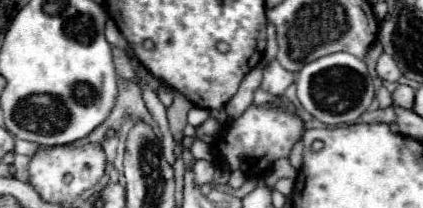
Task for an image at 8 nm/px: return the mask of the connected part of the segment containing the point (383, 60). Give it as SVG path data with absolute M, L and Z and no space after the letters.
M381 54L379 56L375 70L377 70L377 76L387 80L387 82L397 82L401 78L401 70L397 68L395 60L389 54Z

